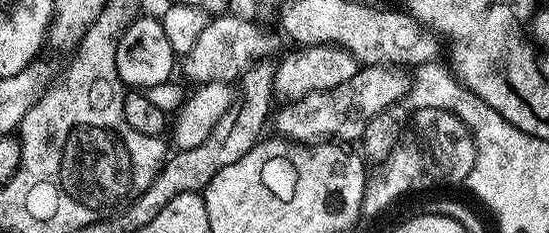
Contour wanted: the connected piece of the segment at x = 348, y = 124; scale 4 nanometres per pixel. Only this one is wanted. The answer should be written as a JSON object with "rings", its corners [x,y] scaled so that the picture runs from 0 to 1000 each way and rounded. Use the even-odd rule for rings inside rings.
{"rings":[[[658,283],[638,348],[623,348],[608,382],[574,391],[557,416],[515,446],[510,481],[501,481],[503,562],[534,597],[539,622],[574,622],[585,605],[610,605],[621,622],[647,618],[663,584],[674,502],[689,502],[696,468],[741,429],[750,339],[734,288],[674,288]]]}

